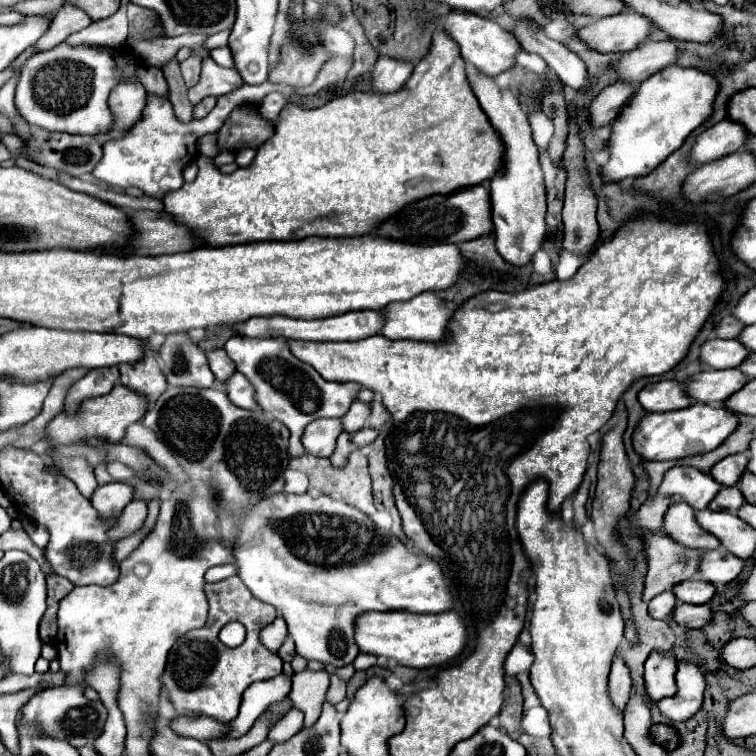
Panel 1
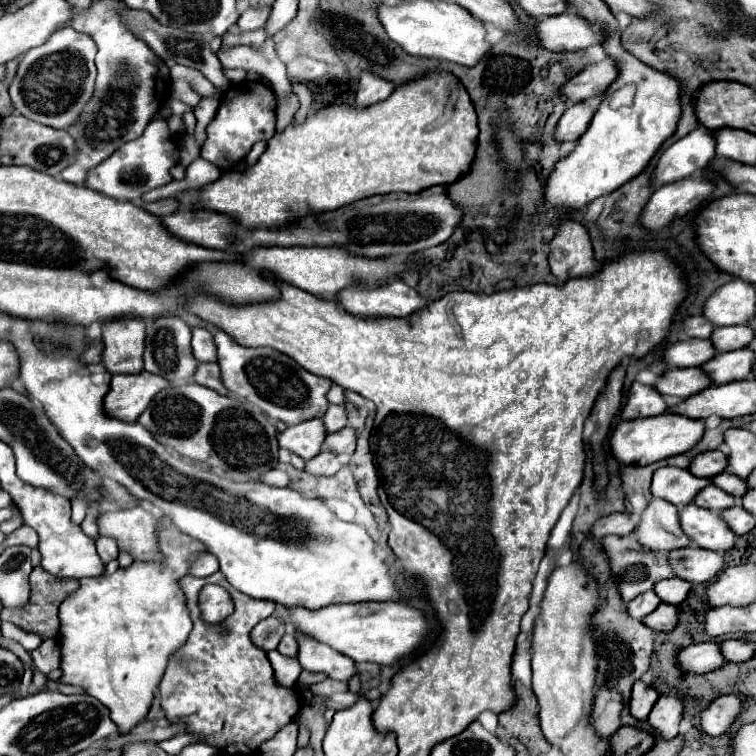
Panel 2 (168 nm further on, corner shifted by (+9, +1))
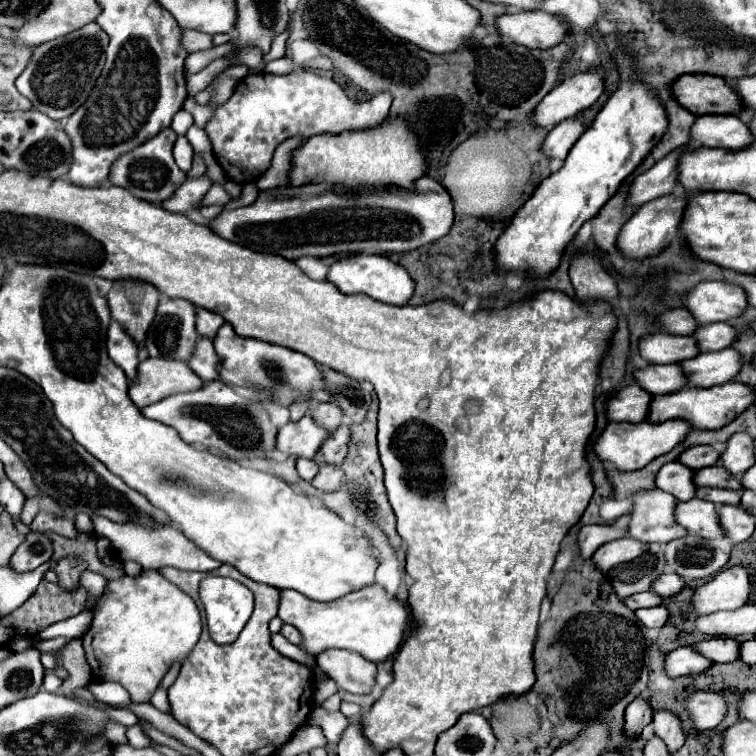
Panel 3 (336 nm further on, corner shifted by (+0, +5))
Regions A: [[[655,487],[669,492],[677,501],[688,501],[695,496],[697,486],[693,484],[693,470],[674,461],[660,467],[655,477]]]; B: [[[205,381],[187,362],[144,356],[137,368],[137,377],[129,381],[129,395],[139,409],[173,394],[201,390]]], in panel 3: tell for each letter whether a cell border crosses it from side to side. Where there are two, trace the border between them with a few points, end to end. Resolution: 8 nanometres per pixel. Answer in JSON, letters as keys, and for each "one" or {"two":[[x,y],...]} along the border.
{"A":"one","B":"one"}

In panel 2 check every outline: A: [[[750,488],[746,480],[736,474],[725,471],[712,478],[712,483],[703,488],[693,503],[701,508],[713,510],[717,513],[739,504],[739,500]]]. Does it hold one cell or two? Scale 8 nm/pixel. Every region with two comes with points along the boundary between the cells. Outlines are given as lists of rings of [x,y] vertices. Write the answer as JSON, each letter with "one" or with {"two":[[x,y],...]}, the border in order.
{"A":{"two":[[711,483],[724,489],[738,500]]}}

